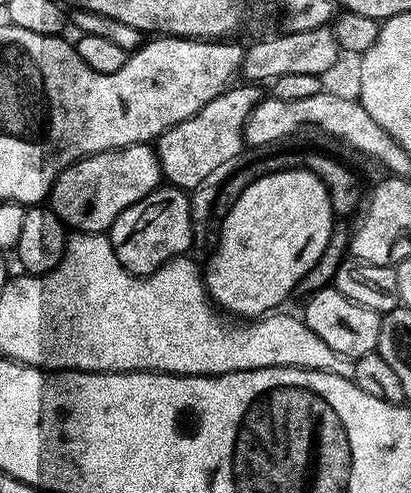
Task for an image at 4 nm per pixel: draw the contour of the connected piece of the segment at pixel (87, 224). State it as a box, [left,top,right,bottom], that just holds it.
[50,143,161,234]

